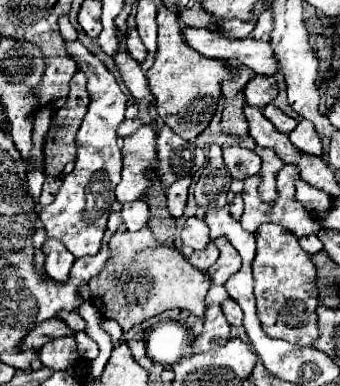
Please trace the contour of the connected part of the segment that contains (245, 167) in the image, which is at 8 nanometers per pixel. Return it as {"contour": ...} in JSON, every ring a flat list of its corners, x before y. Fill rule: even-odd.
{"contour":[[239,145,223,149,223,157,231,175,241,181,251,175,257,175,261,169,261,159,251,149,243,149]]}

